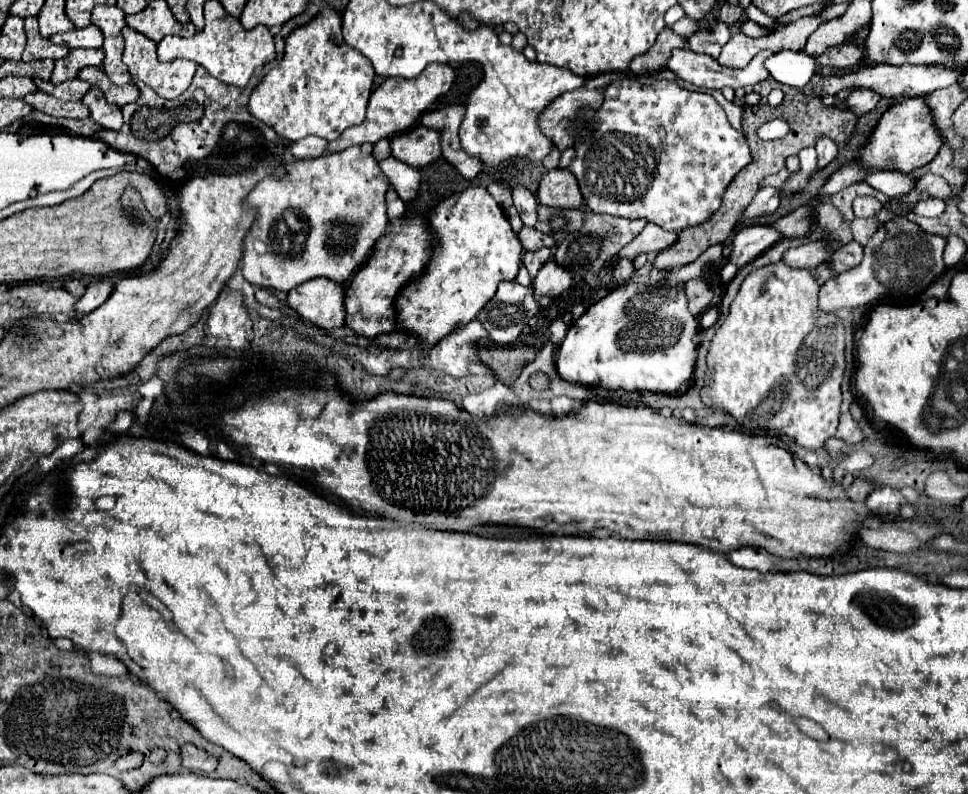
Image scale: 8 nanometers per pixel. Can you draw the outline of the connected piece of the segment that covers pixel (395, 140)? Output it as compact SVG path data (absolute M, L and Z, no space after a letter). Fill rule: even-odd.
M416 126L410 132L398 134L390 140L391 156L392 150L396 152L393 155L396 160L414 166L414 168L422 168L430 162L434 162L436 158L440 158L442 148L440 148L440 132L434 128L426 128L426 126Z

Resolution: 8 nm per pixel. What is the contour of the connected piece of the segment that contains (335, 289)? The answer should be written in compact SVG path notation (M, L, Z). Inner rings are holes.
M314 278L288 292L288 306L304 320L332 330L344 326L344 288L328 278Z

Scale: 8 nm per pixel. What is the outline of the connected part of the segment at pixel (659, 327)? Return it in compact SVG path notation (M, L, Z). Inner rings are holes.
M628 282L608 292L602 300L588 306L584 316L580 316L572 324L564 342L560 344L556 366L564 380L578 382L584 386L594 386L604 390L622 388L628 392L672 394L694 374L698 360L698 346L694 338L698 338L698 334L700 334L700 316L694 316L688 310L684 288L676 288L666 282L658 282L658 284ZM634 344L658 344L658 346L654 348L646 346L642 348L644 352L640 352Z

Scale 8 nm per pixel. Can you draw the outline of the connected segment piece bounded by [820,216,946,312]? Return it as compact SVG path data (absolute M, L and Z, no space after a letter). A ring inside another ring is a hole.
M904 216L900 220L892 220L892 224L880 226L876 234L868 240L868 244L864 246L864 258L858 266L854 266L848 272L842 272L836 278L830 278L820 288L820 308L834 312L838 308L866 306L888 294L892 294L892 298L918 296L922 294L922 290L926 290L924 282L934 282L944 274L946 270L942 260L944 246L946 246L944 236L928 234L916 222L910 222Z

